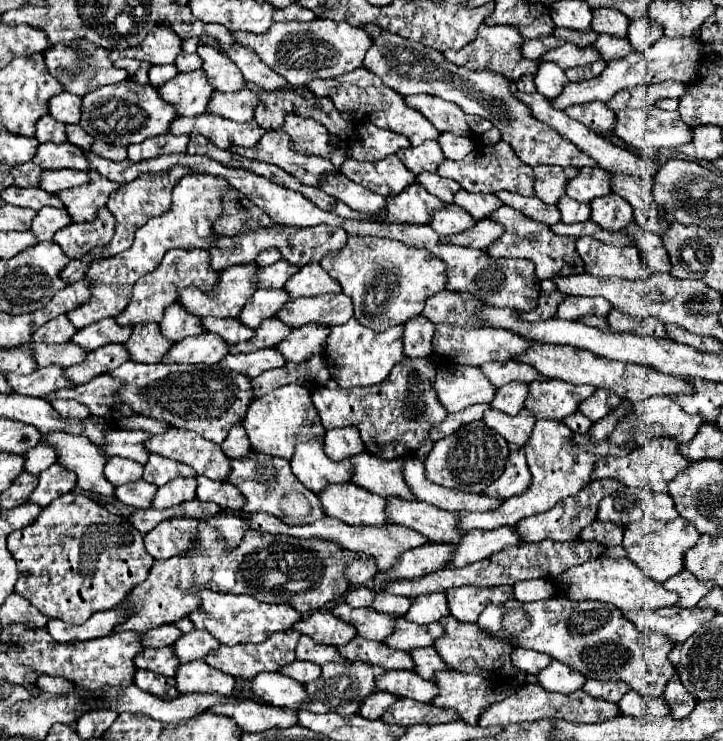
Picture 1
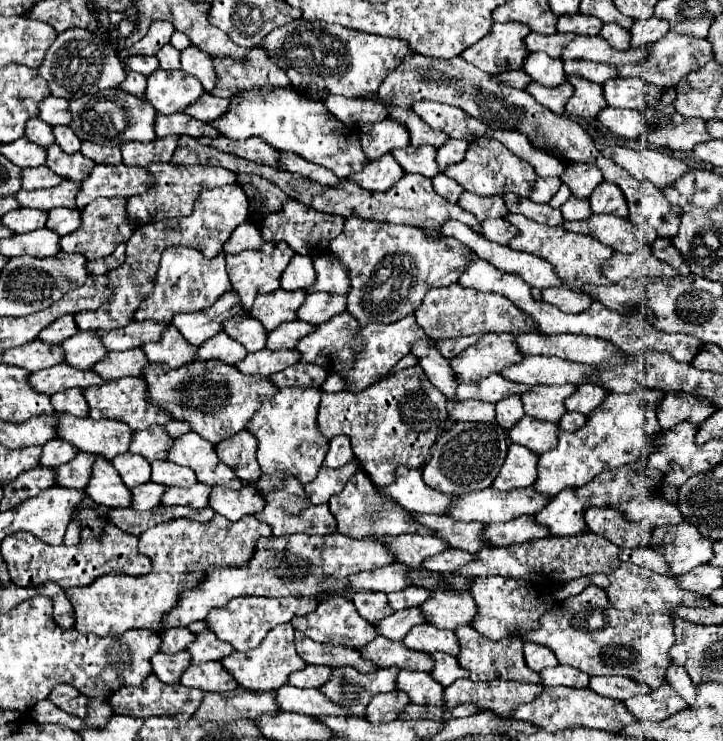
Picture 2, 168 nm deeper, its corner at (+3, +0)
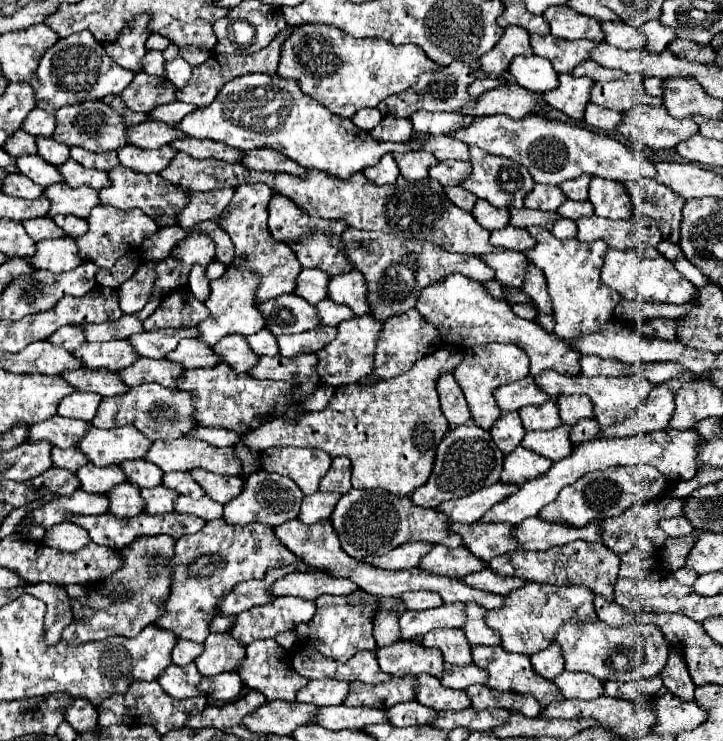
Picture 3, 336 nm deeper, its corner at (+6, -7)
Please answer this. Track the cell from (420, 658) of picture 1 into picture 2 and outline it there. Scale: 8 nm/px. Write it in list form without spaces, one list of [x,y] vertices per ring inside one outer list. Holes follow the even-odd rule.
[[[433,653],[433,659],[435,659],[435,667],[431,671],[431,677],[437,679],[443,687],[449,687],[459,677],[467,677],[467,669],[457,665],[457,659],[453,655]]]

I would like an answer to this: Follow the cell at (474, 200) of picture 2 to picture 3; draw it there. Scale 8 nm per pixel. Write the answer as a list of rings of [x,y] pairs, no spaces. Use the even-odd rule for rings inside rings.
[[[484,200],[476,202],[476,206],[472,208],[472,216],[486,230],[502,230],[508,226],[508,220],[510,220],[510,212],[506,208],[494,208]]]

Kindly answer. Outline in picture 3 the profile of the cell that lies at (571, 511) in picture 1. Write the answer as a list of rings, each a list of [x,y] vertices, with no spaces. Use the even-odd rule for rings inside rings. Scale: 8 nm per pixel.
[[[612,466],[606,470],[584,474],[572,486],[566,486],[560,496],[540,510],[540,518],[554,524],[582,528],[594,520],[618,516],[630,506],[658,498],[666,488],[666,478],[652,466]]]

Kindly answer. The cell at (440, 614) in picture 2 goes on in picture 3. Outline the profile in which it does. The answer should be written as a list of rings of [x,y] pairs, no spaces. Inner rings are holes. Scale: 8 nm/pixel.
[[[466,604],[464,612],[466,612],[466,622],[464,622],[462,630],[470,644],[484,644],[484,646],[500,644],[500,640],[496,640],[496,632],[492,632],[484,624],[484,612],[486,612],[484,608],[480,608],[478,604]]]

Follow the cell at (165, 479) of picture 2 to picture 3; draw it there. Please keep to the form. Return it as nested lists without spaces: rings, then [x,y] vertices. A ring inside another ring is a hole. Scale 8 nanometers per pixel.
[[[188,472],[164,474],[162,486],[170,488],[170,490],[174,490],[174,492],[178,492],[178,494],[190,496],[190,498],[200,498],[200,496],[204,496],[204,490],[194,482],[194,478],[192,478]]]

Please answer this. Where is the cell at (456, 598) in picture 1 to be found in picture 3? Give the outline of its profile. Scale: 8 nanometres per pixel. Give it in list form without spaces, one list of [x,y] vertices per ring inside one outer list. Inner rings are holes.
[[[526,582],[522,588],[516,588],[504,596],[504,606],[496,610],[486,612],[486,624],[500,634],[500,646],[506,652],[518,652],[518,654],[536,654],[544,648],[548,648],[554,640],[556,630],[564,620],[596,620],[594,612],[594,594],[586,584],[580,586],[550,586],[550,584],[536,584],[536,582]]]

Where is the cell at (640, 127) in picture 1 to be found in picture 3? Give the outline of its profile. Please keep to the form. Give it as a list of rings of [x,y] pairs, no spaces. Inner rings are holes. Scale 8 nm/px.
[[[588,104],[584,120],[588,126],[598,128],[598,130],[606,130],[606,132],[614,132],[618,130],[618,126],[622,124],[622,114],[616,110],[608,110],[608,108],[600,108],[596,104]]]

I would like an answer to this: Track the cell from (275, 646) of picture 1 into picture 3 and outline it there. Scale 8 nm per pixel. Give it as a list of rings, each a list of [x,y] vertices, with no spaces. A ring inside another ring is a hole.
[[[274,638],[258,640],[246,648],[246,658],[238,666],[238,676],[242,684],[266,696],[266,700],[296,700],[296,692],[308,682],[304,676],[292,670],[292,654],[284,650]]]

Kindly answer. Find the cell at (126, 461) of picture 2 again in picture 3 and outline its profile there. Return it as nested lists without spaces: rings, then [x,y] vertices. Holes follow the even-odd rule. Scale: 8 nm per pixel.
[[[124,460],[120,468],[124,470],[126,480],[130,484],[136,484],[138,488],[154,488],[162,480],[160,468],[156,468],[154,464],[148,464],[146,460]]]

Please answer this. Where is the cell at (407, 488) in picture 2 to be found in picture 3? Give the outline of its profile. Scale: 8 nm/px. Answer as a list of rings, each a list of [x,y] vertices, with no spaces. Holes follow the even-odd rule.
[[[492,484],[492,486],[484,486],[478,492],[458,498],[458,500],[448,500],[436,506],[436,512],[442,512],[450,522],[478,522],[480,516],[492,508],[492,504],[504,500],[504,496],[510,496],[512,492],[516,492],[518,486],[510,484]]]

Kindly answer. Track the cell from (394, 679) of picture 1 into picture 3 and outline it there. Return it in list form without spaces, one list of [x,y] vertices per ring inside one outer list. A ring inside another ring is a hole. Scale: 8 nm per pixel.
[[[428,674],[416,676],[416,700],[432,710],[464,710],[468,708],[468,696],[464,690],[450,690],[438,684],[440,680]]]

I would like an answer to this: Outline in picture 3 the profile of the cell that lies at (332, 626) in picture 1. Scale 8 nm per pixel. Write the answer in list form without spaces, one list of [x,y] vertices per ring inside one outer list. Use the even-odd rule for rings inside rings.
[[[354,592],[352,596],[320,596],[316,598],[316,614],[310,622],[298,624],[294,634],[300,644],[312,644],[324,656],[346,662],[356,652],[374,650],[376,642],[372,640],[372,608],[376,608],[376,596],[368,592]]]

